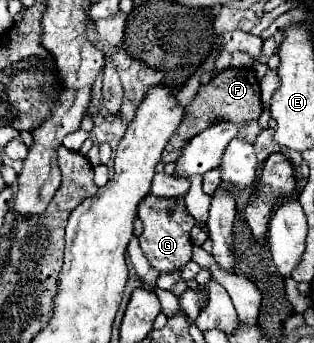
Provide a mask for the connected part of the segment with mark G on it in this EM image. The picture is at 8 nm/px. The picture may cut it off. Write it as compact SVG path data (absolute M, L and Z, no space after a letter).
M148 194L138 208L138 218L142 220L142 234L138 238L142 252L146 254L150 266L158 272L180 270L192 258L192 240L190 230L194 228L194 218L188 214L184 198L158 198Z

